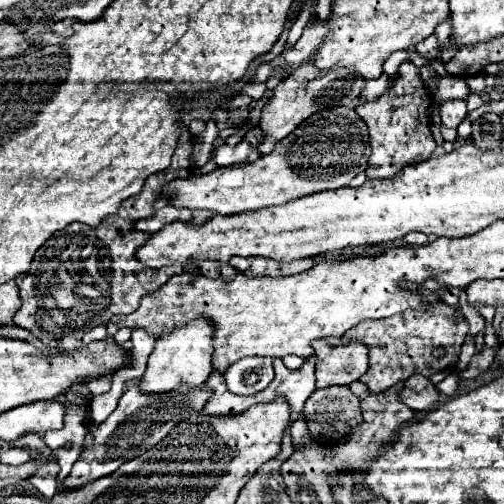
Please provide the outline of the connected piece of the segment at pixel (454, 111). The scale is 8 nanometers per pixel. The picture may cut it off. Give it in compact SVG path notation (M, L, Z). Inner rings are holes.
M453 99L453 101L445 101L441 105L441 121L445 127L457 127L467 115L467 105L465 101Z

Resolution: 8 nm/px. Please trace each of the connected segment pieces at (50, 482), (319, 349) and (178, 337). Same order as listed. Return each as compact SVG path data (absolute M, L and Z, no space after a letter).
M31 475L31 485L45 497L51 499L57 493L57 481L55 475Z
M325 339L323 341L315 341L311 343L315 349L315 355L319 357L317 363L317 389L323 387L331 387L331 385L349 385L353 381L357 381L365 371L367 371L367 345L363 345L361 341L351 341L347 345L339 343L339 345L329 345Z
M199 315L199 319L193 319L191 323L187 323L187 327L177 327L175 331L161 335L155 343L153 353L149 355L147 361L147 369L143 375L143 385L139 385L139 389L143 393L167 393L173 391L175 387L179 387L181 383L191 385L191 387L199 387L207 381L209 373L213 371L213 363L211 363L211 339L215 335L215 325L211 323L211 319Z

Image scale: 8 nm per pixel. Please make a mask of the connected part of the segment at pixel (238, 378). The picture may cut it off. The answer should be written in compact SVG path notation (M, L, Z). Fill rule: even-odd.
M247 357L233 363L225 371L225 381L231 393L255 395L273 381L273 359L271 357Z

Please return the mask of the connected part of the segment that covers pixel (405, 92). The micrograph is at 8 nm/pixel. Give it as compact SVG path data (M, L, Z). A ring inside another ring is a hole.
M403 63L397 75L399 77L393 79L393 85L381 97L355 107L357 115L369 127L369 143L373 149L369 157L369 167L365 171L367 179L393 177L403 167L429 159L437 147L427 119L431 107L431 93L419 77L419 67L415 67L413 63Z

